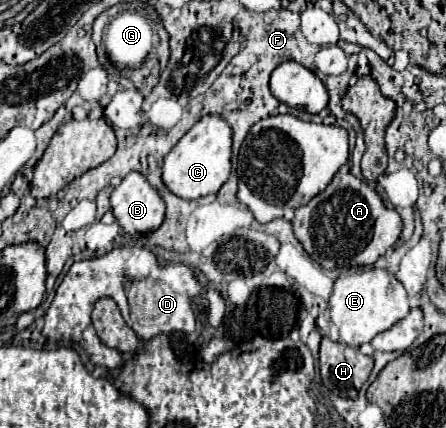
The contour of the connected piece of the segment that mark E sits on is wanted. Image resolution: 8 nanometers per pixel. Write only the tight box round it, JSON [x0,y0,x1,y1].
[328,267,410,347]

